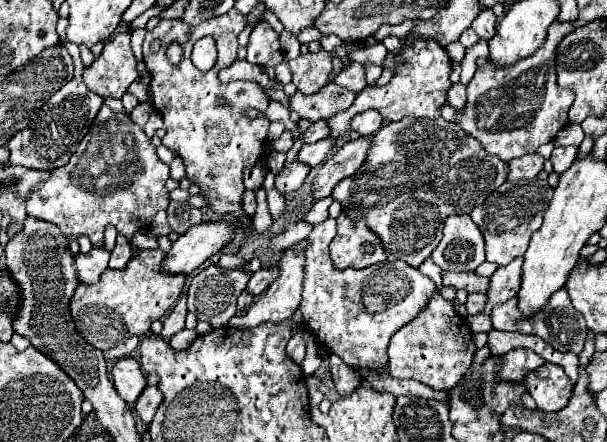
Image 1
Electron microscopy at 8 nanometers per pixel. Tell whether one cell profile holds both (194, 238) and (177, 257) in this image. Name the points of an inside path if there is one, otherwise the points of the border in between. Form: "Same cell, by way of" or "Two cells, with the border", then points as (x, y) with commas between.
Same cell, by way of (188, 250)

